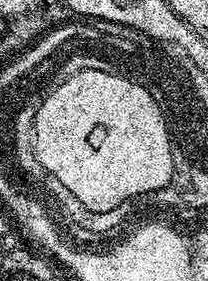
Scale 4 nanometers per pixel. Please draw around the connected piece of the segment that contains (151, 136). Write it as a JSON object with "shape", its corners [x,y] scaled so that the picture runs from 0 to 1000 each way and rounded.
{"shape":[[[404,242],[399,253],[351,263],[313,292],[260,302],[245,313],[250,327],[226,345],[183,359],[168,427],[168,541],[178,562],[192,566],[197,591],[231,609],[231,619],[255,633],[274,633],[370,705],[375,719],[433,751],[519,754],[543,747],[543,733],[596,733],[644,698],[688,698],[702,683],[760,690],[822,641],[822,623],[841,594],[832,591],[832,548],[822,544],[822,473],[803,456],[803,427],[774,391],[755,377],[755,363],[721,345],[712,320],[683,313],[649,288],[625,288],[567,253],[505,256],[481,242]]]}

